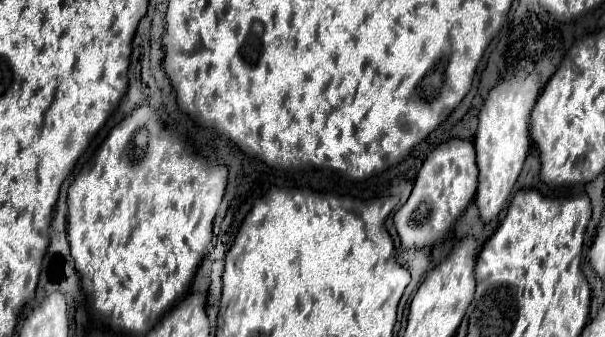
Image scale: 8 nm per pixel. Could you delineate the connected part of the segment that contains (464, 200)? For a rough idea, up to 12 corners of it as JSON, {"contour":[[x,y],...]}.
{"contour":[[449,139],[393,217],[405,251],[431,249],[477,189],[475,147]]}

